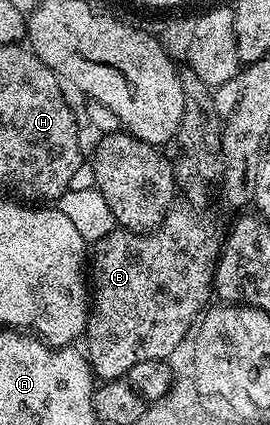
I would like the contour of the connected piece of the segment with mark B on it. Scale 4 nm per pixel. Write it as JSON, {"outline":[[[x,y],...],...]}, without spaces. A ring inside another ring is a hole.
{"outline":[[[182,203],[176,204],[171,208],[167,216],[164,217],[162,223],[158,225],[156,229],[152,229],[150,233],[135,233],[132,229],[116,227],[97,242],[93,249],[93,256],[89,261],[89,285],[93,292],[89,297],[89,312],[87,315],[87,328],[85,330],[85,342],[87,341],[85,356],[87,364],[91,366],[92,374],[94,374],[100,382],[126,378],[127,372],[137,363],[145,363],[145,359],[170,358],[172,356],[170,353],[173,352],[186,337],[188,340],[197,318],[204,312],[205,306],[208,304],[207,296],[212,296],[215,265],[219,262],[220,252],[221,233],[219,237],[218,231],[215,230],[214,223],[211,221],[202,221],[193,210],[186,209]]]}

